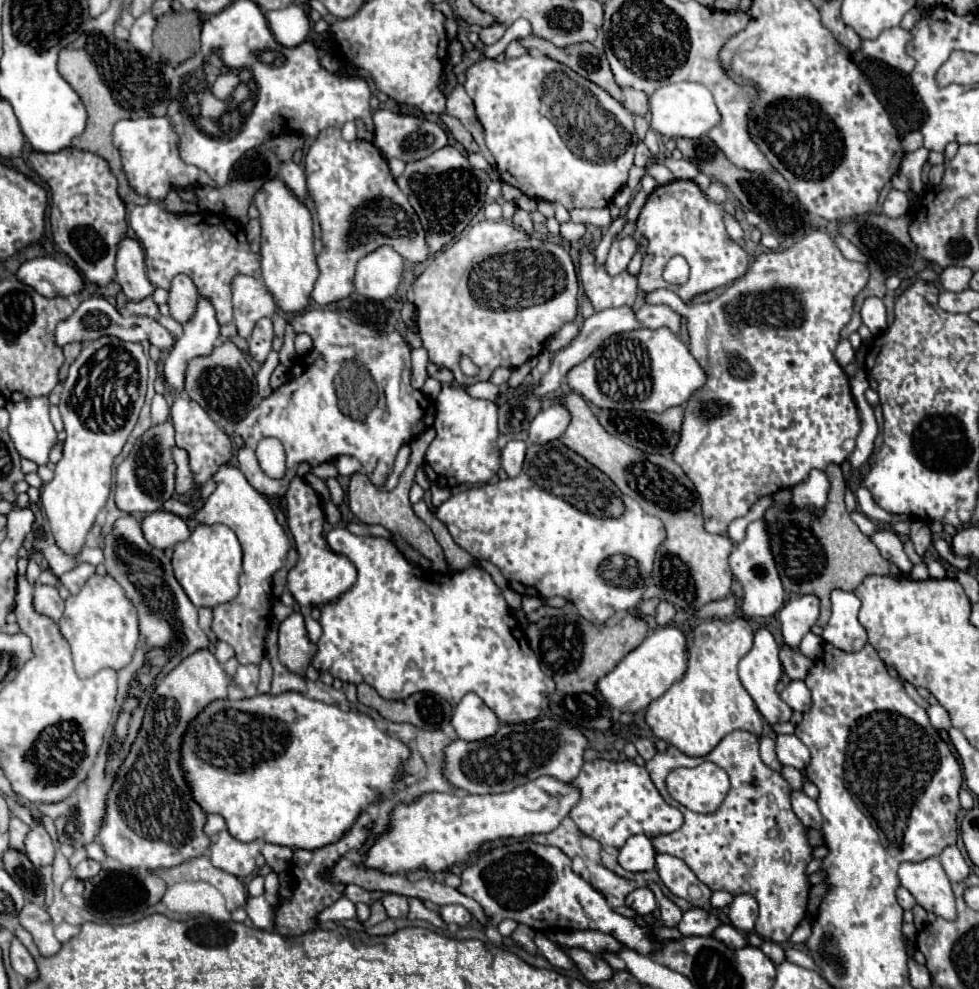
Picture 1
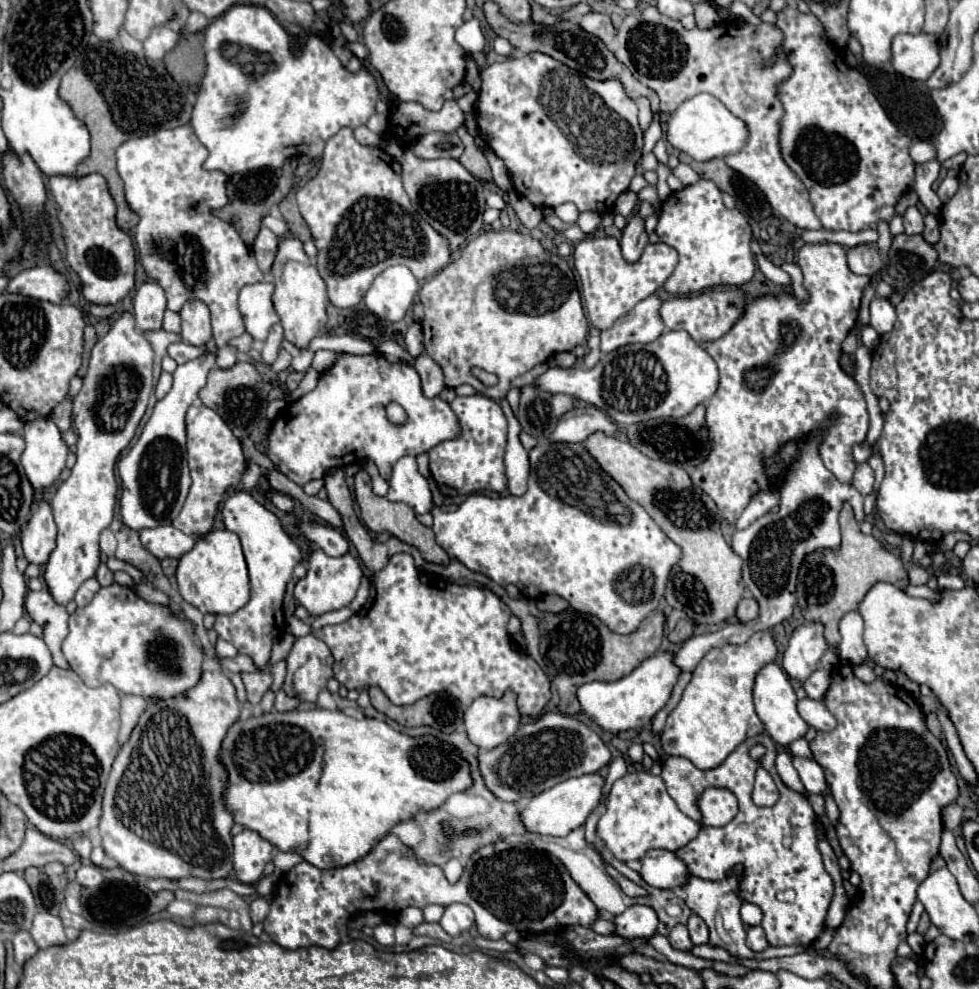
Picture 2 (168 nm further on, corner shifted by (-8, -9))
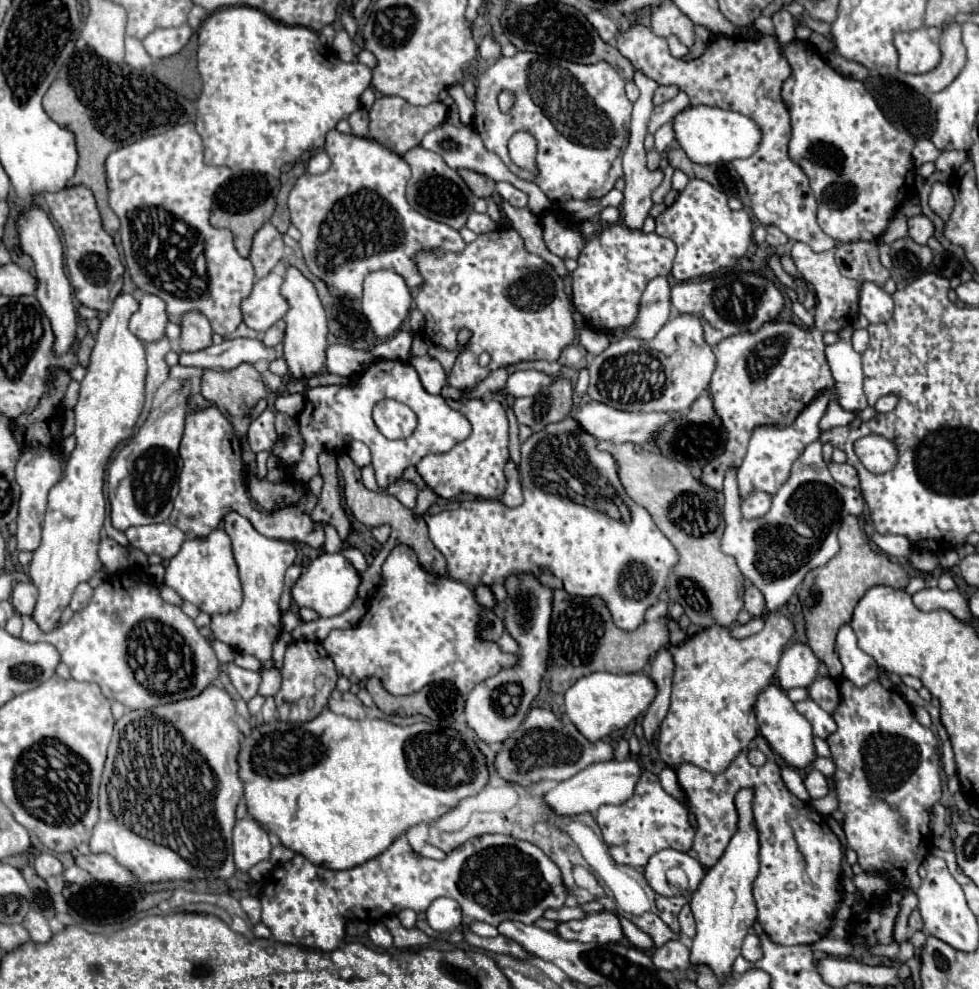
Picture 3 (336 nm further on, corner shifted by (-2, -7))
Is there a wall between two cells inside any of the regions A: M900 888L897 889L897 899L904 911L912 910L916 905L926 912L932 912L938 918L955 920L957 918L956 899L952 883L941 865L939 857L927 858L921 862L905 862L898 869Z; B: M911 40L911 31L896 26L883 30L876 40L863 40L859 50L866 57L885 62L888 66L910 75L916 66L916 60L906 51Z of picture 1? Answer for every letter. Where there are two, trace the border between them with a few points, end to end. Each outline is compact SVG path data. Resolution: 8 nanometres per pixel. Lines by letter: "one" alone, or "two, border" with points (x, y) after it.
A: two, border (900, 886), (902, 885), (911, 894), (916, 904)
B: one

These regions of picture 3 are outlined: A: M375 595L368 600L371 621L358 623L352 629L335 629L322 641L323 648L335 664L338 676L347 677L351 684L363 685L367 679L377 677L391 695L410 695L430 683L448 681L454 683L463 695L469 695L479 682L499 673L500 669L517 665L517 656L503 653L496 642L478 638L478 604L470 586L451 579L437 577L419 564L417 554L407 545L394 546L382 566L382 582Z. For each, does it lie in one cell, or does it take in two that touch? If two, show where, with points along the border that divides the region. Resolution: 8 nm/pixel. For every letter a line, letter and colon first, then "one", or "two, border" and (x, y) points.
A: one

